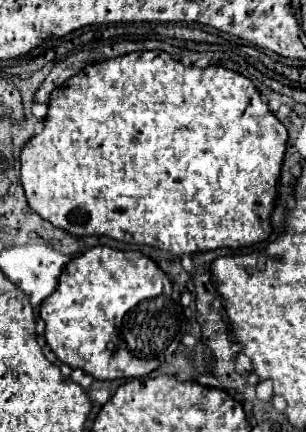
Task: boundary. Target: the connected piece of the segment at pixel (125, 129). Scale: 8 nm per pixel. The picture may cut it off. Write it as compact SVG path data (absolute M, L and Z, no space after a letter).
M136 51L124 57L100 61L84 67L76 77L70 77L60 89L52 91L48 101L48 113L44 117L44 129L28 139L20 153L20 175L26 191L28 205L54 227L62 227L70 235L106 235L130 245L152 245L164 249L176 257L192 255L198 251L210 251L218 247L248 247L266 241L272 233L270 211L276 199L276 183L280 179L280 167L286 153L286 127L270 113L262 103L258 89L250 79L224 67L184 67L164 51Z

